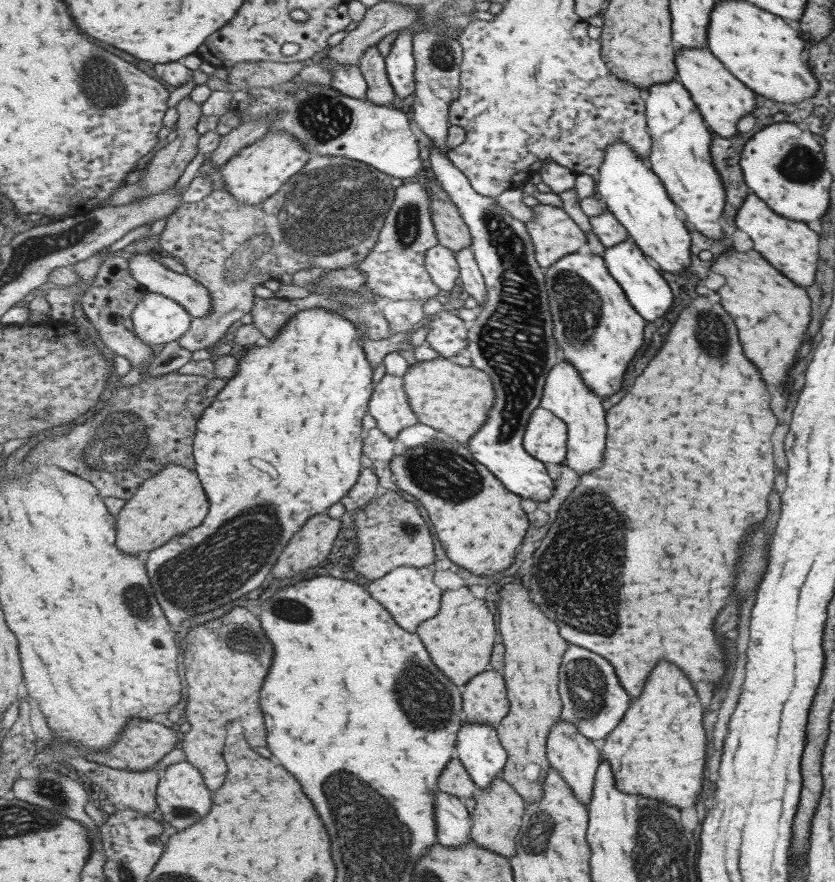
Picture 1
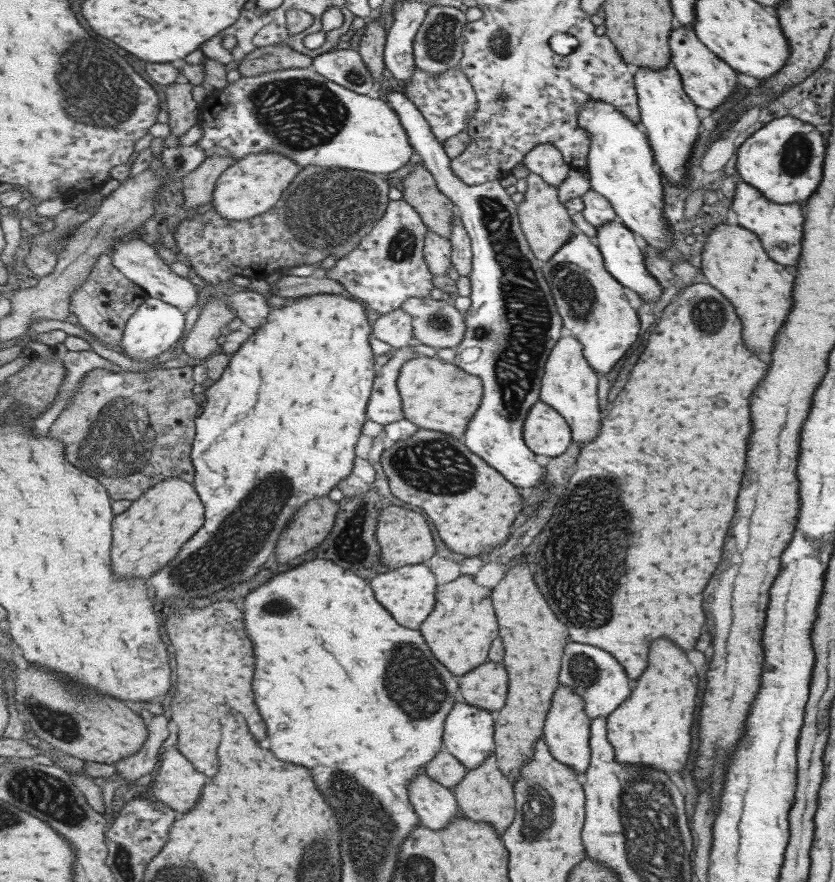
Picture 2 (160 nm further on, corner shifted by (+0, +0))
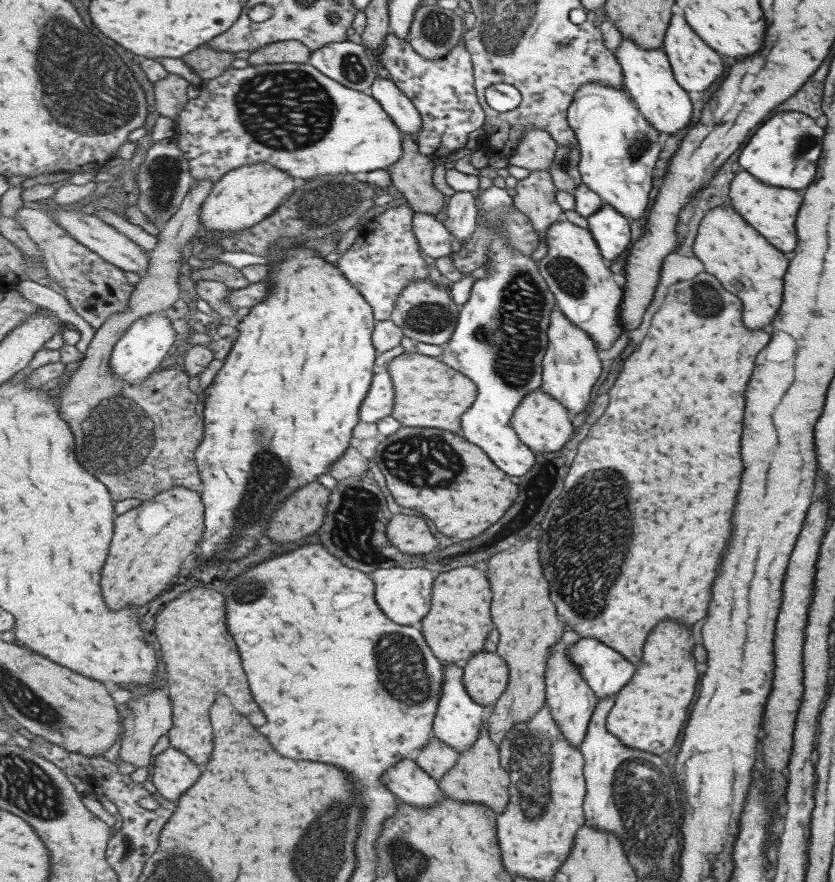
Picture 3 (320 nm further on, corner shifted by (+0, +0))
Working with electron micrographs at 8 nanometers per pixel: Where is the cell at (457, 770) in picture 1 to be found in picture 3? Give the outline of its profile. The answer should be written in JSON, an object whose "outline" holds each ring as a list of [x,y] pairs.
{"outline":[[[434,735],[414,759],[425,772],[440,781],[459,760],[460,753],[456,748]]]}

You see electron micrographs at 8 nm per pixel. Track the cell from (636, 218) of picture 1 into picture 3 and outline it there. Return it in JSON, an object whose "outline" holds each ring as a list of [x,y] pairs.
{"outline":[[[585,83],[577,88],[571,104],[567,107],[566,121],[574,132],[576,146],[580,152],[578,173],[581,183],[595,192],[601,201],[611,206],[615,212],[629,215],[633,221],[641,218],[651,190],[651,172],[667,136],[653,128],[643,118],[627,92],[623,93],[619,89],[603,86],[601,83]]]}

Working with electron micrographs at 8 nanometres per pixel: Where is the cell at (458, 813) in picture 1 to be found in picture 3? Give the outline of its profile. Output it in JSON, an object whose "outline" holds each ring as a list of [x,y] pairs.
{"outline":[[[414,758],[401,759],[387,771],[385,783],[400,800],[419,808],[434,807],[447,798],[439,781],[425,772]]]}

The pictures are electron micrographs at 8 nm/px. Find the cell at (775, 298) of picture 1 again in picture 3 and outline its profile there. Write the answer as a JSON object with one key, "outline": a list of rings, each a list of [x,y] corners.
{"outline":[[[731,205],[711,208],[703,215],[692,251],[705,272],[713,274],[727,292],[739,296],[745,328],[757,330],[773,320],[782,301],[782,278],[788,266],[787,258],[737,215]]]}

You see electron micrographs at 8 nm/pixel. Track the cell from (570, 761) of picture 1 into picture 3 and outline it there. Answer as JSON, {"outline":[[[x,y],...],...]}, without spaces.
{"outline":[[[565,626],[565,632],[561,634],[561,640],[559,640],[559,648],[555,648],[555,652],[551,652],[551,668],[547,668],[546,706],[550,709],[551,718],[558,725],[563,740],[572,747],[577,748],[583,742],[587,723],[598,702],[593,692],[584,682],[583,677],[579,676],[578,668],[571,661],[568,661],[566,655],[568,645],[573,644],[578,639],[577,633]]]}

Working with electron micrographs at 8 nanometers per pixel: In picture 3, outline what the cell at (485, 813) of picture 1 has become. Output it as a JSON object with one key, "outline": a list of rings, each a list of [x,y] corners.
{"outline":[[[491,709],[485,712],[485,727],[482,728],[482,735],[479,742],[470,749],[460,753],[459,760],[446,772],[446,775],[439,781],[442,790],[447,797],[460,800],[465,804],[483,804],[491,808],[496,816],[499,816],[507,806],[509,775],[498,759],[498,747],[490,736],[488,717]]]}

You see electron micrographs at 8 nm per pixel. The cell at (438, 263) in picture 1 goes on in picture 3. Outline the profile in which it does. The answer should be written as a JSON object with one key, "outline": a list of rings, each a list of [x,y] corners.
{"outline":[[[415,213],[413,233],[417,235],[420,248],[425,255],[437,259],[450,257],[452,254],[451,240],[453,240],[453,234],[449,232],[443,222],[439,222],[435,218],[435,215]]]}

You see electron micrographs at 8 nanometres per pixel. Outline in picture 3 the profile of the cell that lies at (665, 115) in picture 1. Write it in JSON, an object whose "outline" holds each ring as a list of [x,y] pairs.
{"outline":[[[622,39],[613,53],[616,63],[621,67],[625,92],[653,128],[668,137],[675,131],[690,126],[692,103],[689,101],[687,91],[675,82],[667,57],[661,48],[643,50],[632,40]]]}

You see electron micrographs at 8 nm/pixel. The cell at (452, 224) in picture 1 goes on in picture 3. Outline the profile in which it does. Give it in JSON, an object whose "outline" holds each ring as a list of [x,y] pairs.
{"outline":[[[409,133],[404,134],[403,148],[402,158],[388,168],[392,184],[415,213],[439,214],[443,207],[448,206],[449,198],[433,187],[433,158],[422,153],[418,141]]]}

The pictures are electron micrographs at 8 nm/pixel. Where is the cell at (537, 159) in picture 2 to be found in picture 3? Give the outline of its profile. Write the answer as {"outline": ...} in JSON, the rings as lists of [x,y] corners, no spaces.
{"outline":[[[527,129],[522,132],[515,152],[508,159],[508,164],[528,171],[547,171],[553,160],[557,142],[550,133],[543,129]]]}

